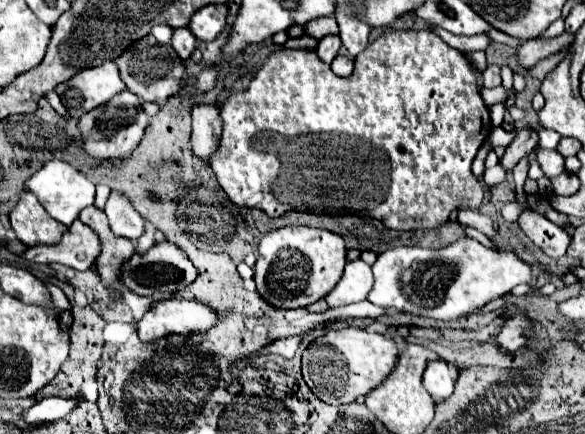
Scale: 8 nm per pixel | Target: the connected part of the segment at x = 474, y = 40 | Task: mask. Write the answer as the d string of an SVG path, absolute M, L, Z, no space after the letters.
M432 26L432 30L434 30L444 42L448 42L452 48L456 48L456 50L460 50L460 52L464 52L464 54L474 52L474 50L486 50L488 44L490 44L490 36L486 36L486 34L478 34L478 36L468 36L468 38L464 38L464 36L448 34L446 30L440 30L440 28L436 28L436 26Z

